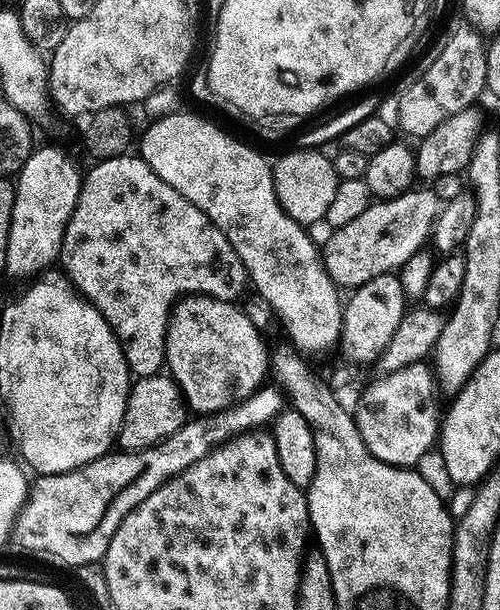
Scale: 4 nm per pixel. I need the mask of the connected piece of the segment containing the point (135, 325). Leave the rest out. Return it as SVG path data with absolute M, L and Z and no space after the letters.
M124 155L114 157L113 159L105 159L104 161L95 161L87 175L85 173L79 186L79 198L75 204L75 208L79 210L79 213L73 210L70 219L67 220L67 226L63 232L63 245L59 248L58 260L61 262L61 265L63 261L63 266L61 266L62 272L66 274L71 284L74 285L76 290L78 290L86 300L90 301L91 304L94 305L95 310L107 320L108 327L115 332L119 346L123 349L128 369L131 370L136 378L141 378L154 377L164 368L167 322L176 299L180 295L207 294L210 297L216 297L223 301L231 301L237 298L235 296L242 291L243 281L245 285L245 270L239 261L239 257L235 254L235 249L229 243L227 236L193 203L189 203L189 199L185 199L173 187L169 187L169 183L161 180L161 178L145 164L142 156L131 156L132 155Z

